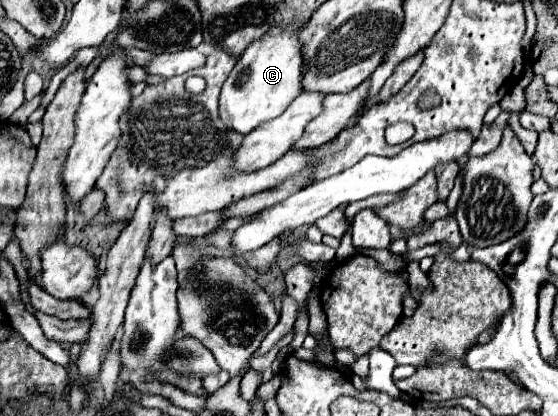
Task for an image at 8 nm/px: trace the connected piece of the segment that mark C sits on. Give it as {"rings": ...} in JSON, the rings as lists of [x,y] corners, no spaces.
{"rings":[[[299,28],[269,32],[263,40],[253,42],[237,60],[219,96],[219,118],[223,124],[239,134],[249,134],[259,124],[277,118],[301,92],[301,44],[297,40]]]}

